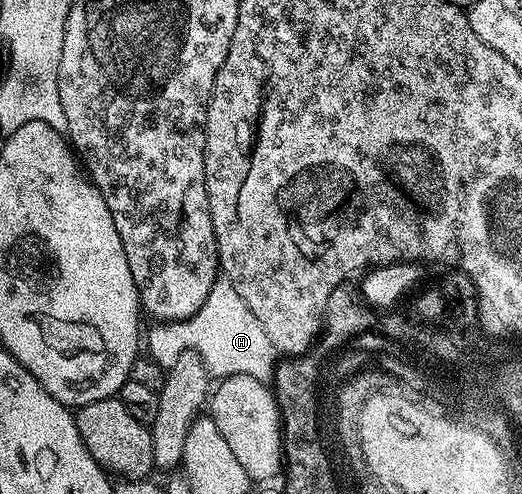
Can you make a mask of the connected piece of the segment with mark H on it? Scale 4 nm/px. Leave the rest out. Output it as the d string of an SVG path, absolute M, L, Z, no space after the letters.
M223 277L217 278L210 289L206 301L200 309L188 319L179 323L161 322L156 327L147 328L146 351L153 360L164 369L175 361L176 356L189 349L210 359L210 375L213 380L219 381L231 375L249 375L258 381L271 384L272 374L276 371L278 353L274 345L270 345L270 337L258 325L258 317L246 309L246 301L238 297L234 285Z

